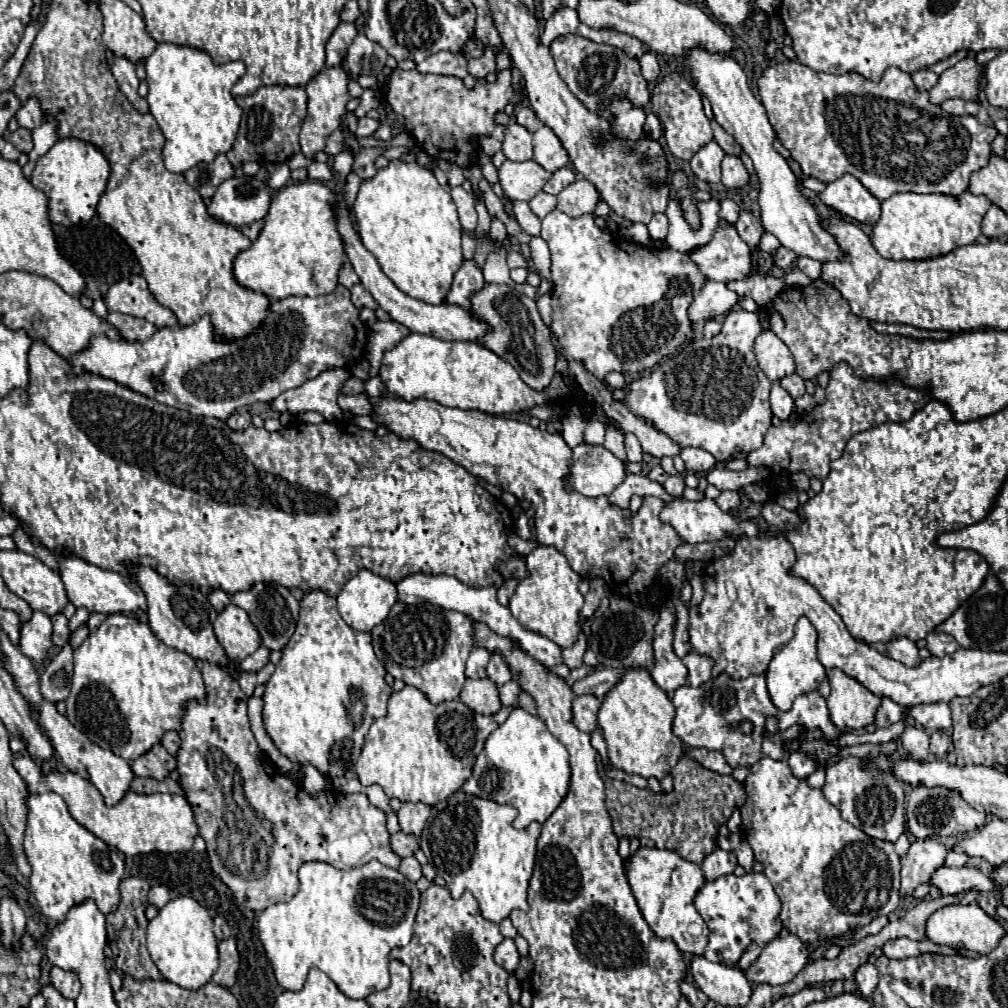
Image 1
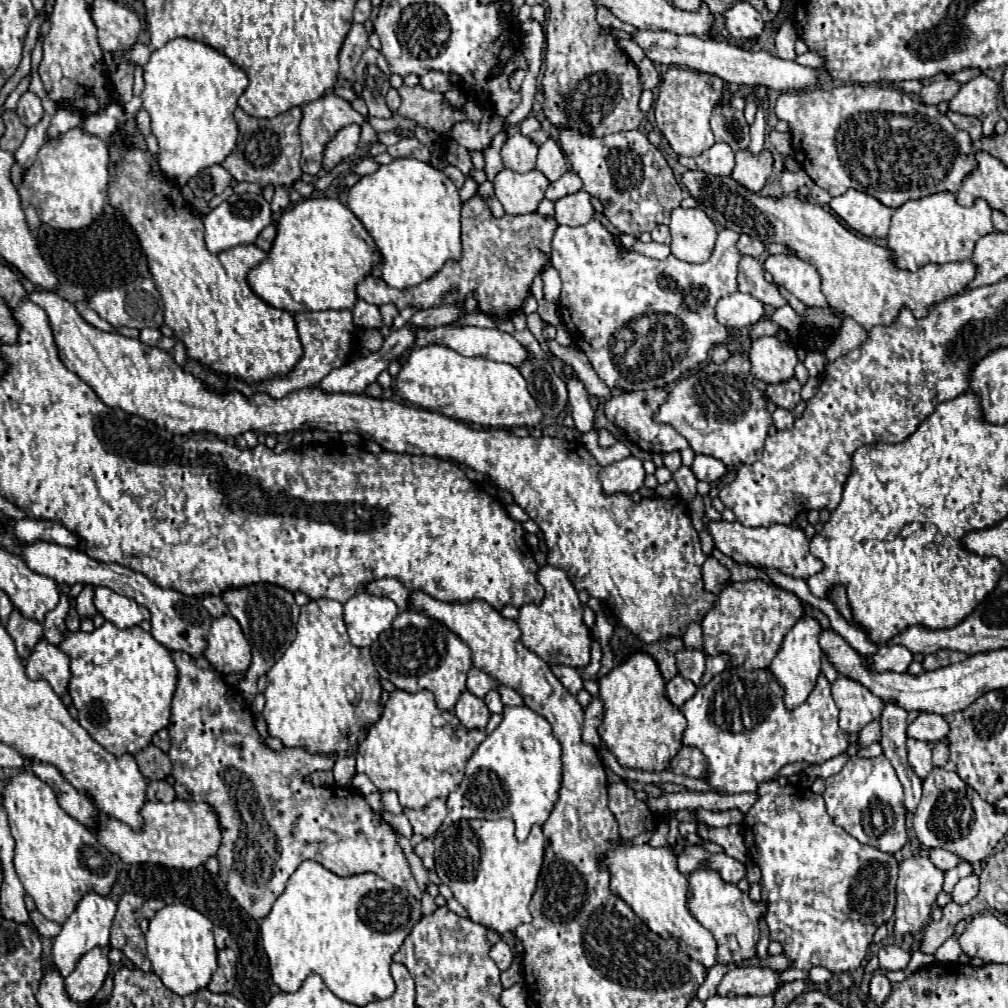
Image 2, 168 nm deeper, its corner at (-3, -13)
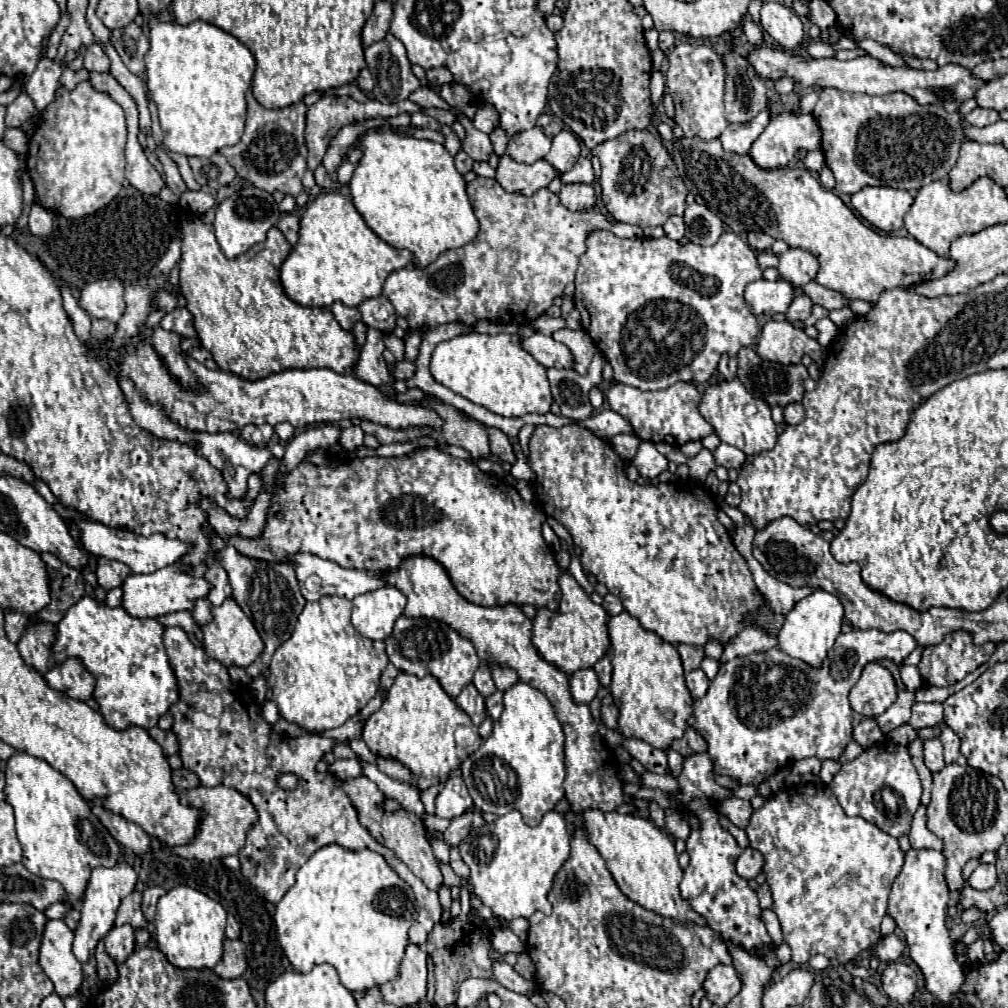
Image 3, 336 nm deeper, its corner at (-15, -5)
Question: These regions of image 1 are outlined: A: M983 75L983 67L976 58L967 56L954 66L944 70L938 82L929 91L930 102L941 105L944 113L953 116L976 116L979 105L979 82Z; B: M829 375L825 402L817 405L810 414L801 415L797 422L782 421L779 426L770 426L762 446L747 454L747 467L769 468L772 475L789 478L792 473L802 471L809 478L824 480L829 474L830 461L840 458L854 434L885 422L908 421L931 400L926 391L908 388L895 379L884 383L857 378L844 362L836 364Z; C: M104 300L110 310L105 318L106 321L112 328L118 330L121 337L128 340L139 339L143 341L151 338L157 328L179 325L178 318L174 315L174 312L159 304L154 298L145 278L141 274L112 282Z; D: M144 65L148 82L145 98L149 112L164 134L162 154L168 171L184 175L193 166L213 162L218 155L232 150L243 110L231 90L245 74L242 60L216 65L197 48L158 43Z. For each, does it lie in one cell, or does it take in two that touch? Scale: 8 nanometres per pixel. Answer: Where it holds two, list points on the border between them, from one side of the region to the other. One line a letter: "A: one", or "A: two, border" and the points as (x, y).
A: two, border (977, 101), (962, 97), (951, 97), (940, 104)
B: one
C: two, border (110, 311), (120, 311), (143, 317), (157, 327)
D: one

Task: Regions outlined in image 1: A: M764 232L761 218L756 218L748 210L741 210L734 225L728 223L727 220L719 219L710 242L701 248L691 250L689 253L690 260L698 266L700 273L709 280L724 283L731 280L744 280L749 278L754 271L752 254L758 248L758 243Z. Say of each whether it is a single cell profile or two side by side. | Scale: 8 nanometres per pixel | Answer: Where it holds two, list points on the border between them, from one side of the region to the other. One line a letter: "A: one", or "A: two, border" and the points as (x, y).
A: two, border (734, 225), (739, 237), (752, 251)

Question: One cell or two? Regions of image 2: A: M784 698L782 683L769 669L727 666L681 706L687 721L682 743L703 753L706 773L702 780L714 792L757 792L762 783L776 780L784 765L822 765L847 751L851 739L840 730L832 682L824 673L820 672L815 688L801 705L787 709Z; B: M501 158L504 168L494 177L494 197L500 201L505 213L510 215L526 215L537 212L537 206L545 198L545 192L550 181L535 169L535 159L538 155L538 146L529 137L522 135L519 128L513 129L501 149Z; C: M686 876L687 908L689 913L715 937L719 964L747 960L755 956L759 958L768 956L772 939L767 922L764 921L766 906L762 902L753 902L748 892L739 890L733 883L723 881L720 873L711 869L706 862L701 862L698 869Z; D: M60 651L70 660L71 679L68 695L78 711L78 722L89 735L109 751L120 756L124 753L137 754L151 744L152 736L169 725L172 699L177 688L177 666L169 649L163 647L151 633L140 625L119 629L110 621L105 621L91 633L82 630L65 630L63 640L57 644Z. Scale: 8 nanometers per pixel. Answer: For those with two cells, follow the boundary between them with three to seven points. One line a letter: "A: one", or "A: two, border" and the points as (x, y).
A: one
B: two, border (504, 168), (508, 167), (516, 172), (525, 172), (534, 168)
C: two, border (763, 916), (758, 920), (759, 937), (756, 943), (756, 955)
D: one

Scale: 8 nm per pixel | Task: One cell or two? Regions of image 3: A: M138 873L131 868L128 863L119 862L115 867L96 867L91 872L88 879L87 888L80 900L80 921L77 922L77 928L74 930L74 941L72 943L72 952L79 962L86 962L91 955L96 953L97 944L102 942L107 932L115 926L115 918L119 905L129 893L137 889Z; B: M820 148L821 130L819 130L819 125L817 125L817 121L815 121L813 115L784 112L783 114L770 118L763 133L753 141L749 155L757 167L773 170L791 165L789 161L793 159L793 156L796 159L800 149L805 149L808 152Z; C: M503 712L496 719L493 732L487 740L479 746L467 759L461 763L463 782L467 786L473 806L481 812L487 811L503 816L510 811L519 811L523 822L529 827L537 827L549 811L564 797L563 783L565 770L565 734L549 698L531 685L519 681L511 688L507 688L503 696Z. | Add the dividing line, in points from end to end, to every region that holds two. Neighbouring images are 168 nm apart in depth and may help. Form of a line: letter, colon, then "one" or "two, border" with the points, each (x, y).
A: one
B: one
C: one

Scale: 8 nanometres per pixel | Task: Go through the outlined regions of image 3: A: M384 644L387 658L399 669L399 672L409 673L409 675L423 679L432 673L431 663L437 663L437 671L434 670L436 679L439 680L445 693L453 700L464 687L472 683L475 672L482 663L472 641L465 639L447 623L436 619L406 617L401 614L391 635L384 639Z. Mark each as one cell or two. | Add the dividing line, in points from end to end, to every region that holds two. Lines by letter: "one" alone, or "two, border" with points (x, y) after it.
A: one

